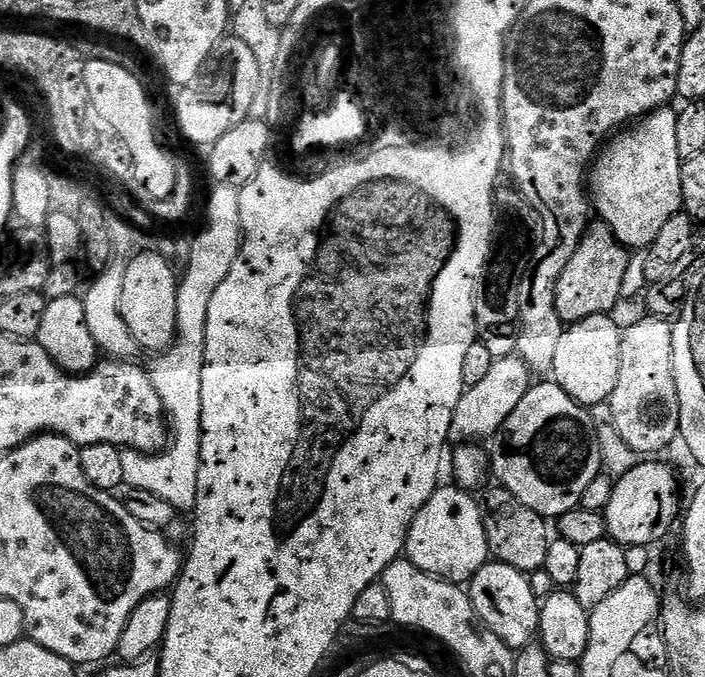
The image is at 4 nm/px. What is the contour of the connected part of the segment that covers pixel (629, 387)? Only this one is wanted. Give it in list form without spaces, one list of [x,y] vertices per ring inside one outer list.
[[[651,314],[645,317],[623,333],[620,377],[610,401],[610,422],[639,454],[660,452],[680,436],[680,403],[674,378],[674,328],[667,319]]]

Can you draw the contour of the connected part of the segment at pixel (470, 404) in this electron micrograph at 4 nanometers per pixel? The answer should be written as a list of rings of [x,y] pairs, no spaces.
[[[513,354],[493,360],[490,374],[482,378],[482,382],[465,387],[462,398],[454,410],[452,419],[451,443],[456,446],[468,446],[473,442],[484,442],[487,436],[492,436],[503,429],[506,418],[518,410],[518,402],[526,398],[529,388],[534,383],[534,373],[527,360],[521,360],[519,355]]]

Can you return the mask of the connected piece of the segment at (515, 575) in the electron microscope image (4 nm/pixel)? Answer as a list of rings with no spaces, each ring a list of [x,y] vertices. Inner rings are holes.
[[[489,562],[483,564],[470,581],[472,605],[480,623],[498,634],[507,648],[513,650],[527,649],[537,639],[540,630],[541,601],[538,596],[536,600],[536,592],[528,580],[531,579],[514,570],[514,566]]]

